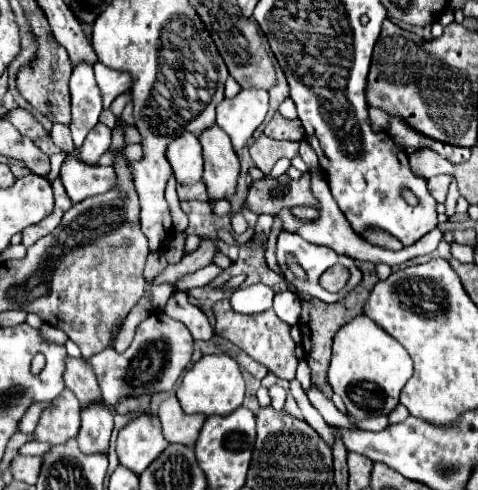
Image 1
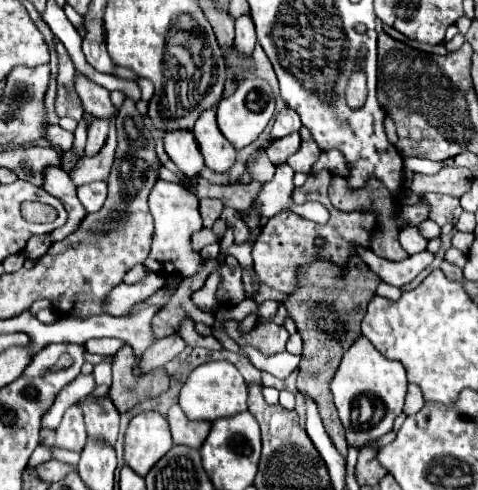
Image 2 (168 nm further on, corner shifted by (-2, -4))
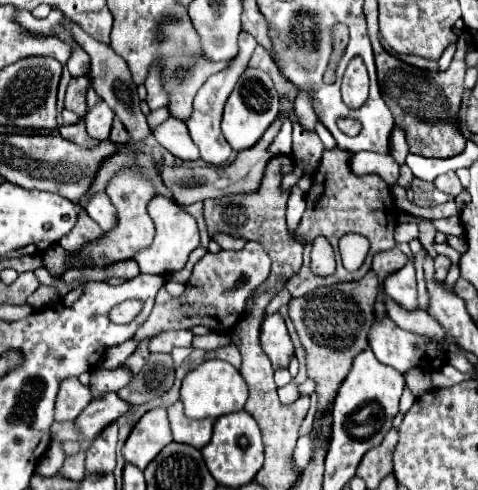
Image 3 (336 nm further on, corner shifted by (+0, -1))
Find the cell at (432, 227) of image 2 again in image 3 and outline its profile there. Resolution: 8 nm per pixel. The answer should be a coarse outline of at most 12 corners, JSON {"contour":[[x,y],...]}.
{"contour":[[412,222],[396,226],[396,242],[410,242],[418,238],[418,226]]}

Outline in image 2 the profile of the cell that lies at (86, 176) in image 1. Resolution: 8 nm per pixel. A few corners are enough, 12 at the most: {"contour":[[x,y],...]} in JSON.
{"contour":[[106,183],[78,187],[78,199],[88,213],[100,211],[106,201]]}

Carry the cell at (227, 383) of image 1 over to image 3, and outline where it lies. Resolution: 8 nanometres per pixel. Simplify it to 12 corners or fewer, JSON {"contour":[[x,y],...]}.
{"contour":[[206,360],[182,380],[188,418],[244,410],[248,388],[228,362]]}

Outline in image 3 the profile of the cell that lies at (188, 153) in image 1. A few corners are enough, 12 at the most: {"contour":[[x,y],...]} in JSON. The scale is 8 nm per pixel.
{"contour":[[168,118],[152,134],[172,156],[198,160],[184,122]]}

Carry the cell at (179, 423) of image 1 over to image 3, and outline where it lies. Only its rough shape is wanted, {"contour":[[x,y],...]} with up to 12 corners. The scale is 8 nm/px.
{"contour":[[182,402],[168,408],[174,442],[202,448],[214,420],[186,418]]}

